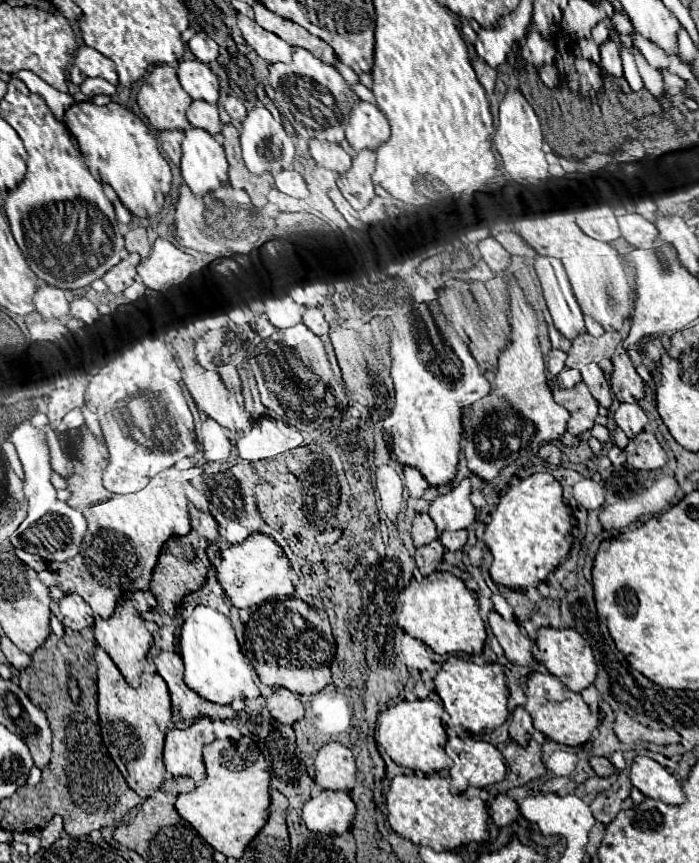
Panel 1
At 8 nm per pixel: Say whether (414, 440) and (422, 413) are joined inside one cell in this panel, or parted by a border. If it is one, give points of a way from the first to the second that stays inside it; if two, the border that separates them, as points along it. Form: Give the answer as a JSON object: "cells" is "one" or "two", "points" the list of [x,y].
{"cells":"one","points":[[416,419]]}

